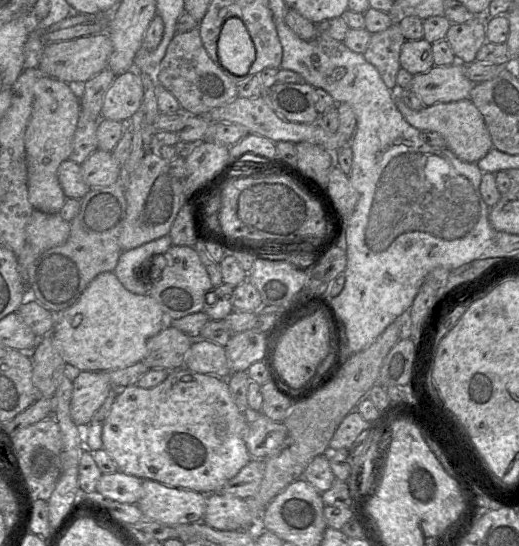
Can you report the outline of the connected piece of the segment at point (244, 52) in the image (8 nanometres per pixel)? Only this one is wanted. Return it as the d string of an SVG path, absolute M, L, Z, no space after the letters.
M232 17L225 21L217 52L226 73L241 76L249 71L255 60L256 49L242 20Z

